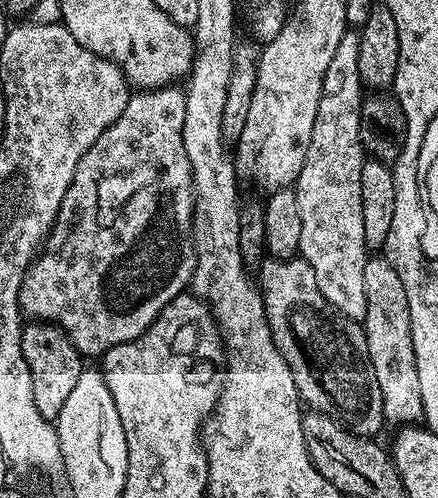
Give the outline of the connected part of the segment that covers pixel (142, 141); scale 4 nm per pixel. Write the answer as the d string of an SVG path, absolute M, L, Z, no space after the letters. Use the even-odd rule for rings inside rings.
M167 86L138 90L131 95L129 102L124 106L124 114L92 142L88 154L80 158L76 166L76 174L72 174L72 182L68 186L68 194L60 202L58 216L54 220L54 229L46 237L44 247L34 257L33 264L24 274L24 282L20 286L18 304L22 307L23 317L34 322L57 324L70 336L70 341L83 357L101 357L102 353L112 350L112 346L120 346L124 342L132 342L154 324L164 306L172 302L172 298L183 295L191 287L196 270L196 246L194 245L194 183L192 170L188 162L188 154L184 154L184 106L186 94L181 87Z

